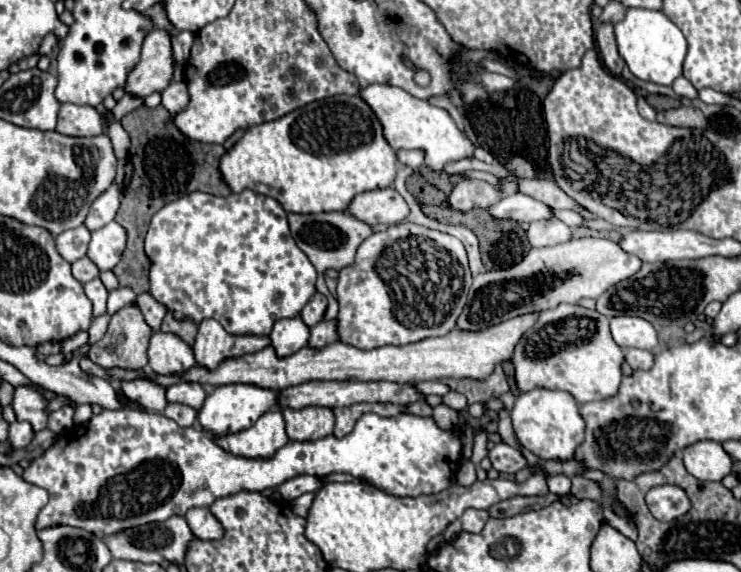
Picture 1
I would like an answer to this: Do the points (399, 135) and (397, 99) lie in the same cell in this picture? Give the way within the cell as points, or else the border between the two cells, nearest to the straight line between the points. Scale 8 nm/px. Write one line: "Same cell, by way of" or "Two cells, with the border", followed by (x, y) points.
Same cell, by way of (405, 116)

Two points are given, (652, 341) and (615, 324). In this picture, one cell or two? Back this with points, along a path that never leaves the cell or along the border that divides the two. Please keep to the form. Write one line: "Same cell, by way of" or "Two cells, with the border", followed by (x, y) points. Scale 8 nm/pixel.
Same cell, by way of (631, 334)

